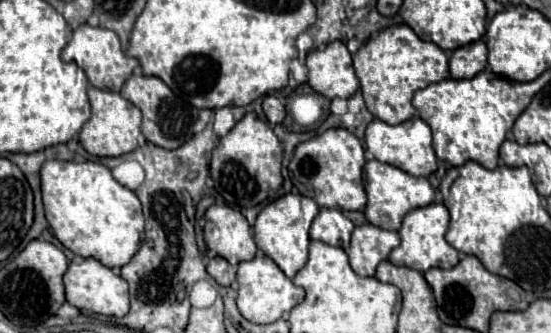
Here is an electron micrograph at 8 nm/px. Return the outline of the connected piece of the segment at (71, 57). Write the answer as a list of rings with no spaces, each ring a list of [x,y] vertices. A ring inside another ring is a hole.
[[[87,23],[73,31],[71,41],[61,51],[61,57],[65,61],[75,61],[85,71],[85,75],[87,75],[87,79],[93,87],[109,89],[109,91],[121,91],[125,79],[129,79],[133,69],[139,65],[137,59],[123,53],[119,37],[117,37],[115,31],[101,29],[101,27],[91,27]]]

